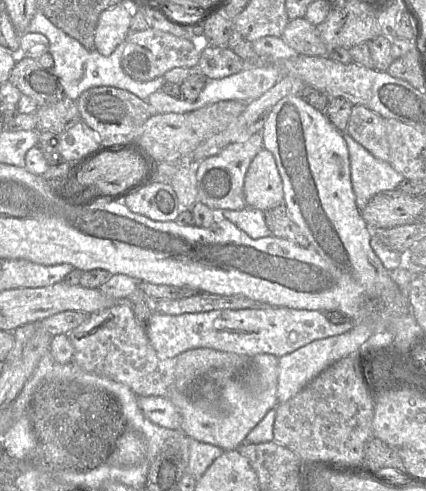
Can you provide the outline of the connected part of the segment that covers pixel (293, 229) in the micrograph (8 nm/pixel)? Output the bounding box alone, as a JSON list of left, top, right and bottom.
[264,201,310,248]

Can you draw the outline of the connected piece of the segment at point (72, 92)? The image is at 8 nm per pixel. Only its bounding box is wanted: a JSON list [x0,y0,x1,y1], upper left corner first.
[26,9,166,101]

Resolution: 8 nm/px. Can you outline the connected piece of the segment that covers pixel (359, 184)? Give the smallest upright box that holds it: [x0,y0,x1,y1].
[341,131,405,212]

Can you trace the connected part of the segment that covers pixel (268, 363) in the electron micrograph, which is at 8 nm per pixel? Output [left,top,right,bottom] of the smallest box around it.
[168,354,279,451]

